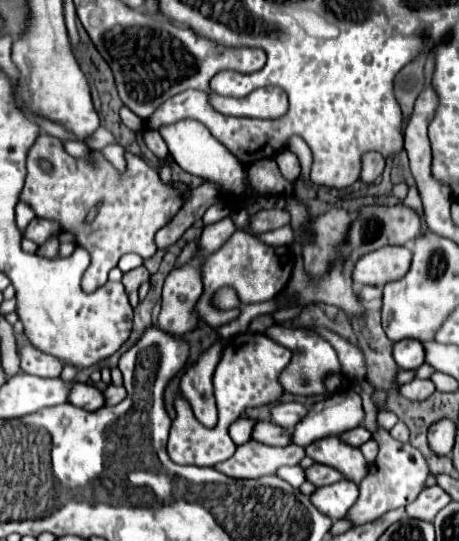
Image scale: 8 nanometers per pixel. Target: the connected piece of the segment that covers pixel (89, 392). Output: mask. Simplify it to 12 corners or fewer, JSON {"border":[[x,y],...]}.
{"border":[[95,385],[71,387],[69,403],[87,411],[105,407]]}

